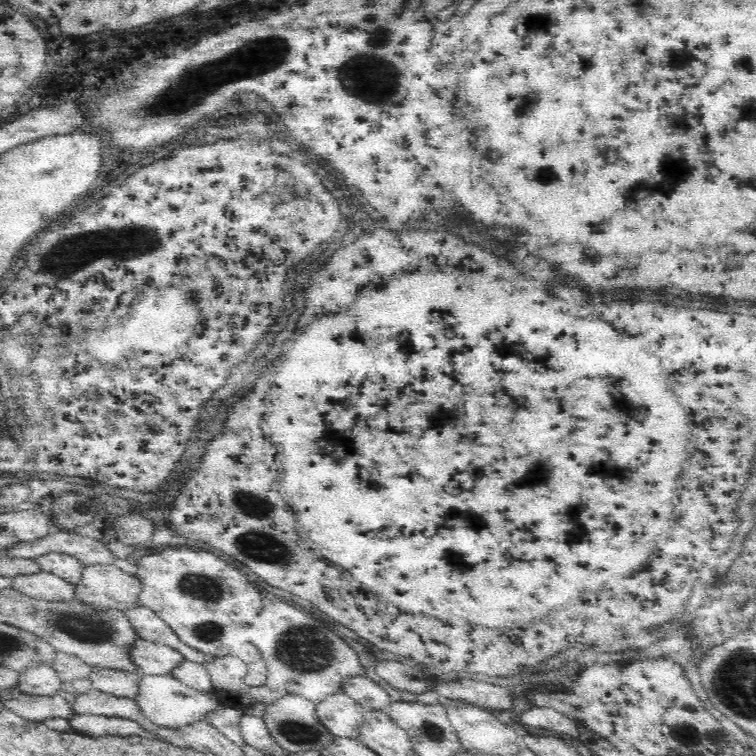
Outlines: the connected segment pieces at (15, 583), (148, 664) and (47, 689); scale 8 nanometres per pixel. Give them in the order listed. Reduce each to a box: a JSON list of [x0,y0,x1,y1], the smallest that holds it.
[[7,570,76,601],[130,637,188,675],[15,664,62,695]]

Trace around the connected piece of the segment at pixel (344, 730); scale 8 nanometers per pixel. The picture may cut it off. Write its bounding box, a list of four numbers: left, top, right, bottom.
[316,690,365,738]

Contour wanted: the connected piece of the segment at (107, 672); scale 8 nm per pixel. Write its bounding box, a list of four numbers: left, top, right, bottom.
[88,668,140,699]

